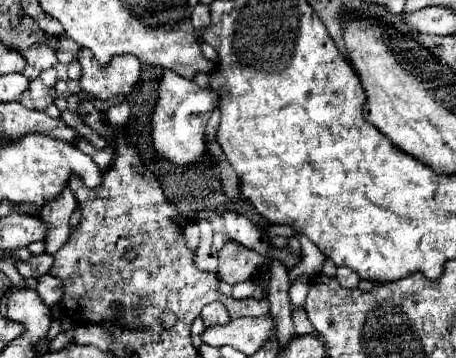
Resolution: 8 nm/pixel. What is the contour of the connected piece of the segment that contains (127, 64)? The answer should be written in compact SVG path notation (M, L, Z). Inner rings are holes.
M80 48L76 60L82 66L80 84L84 92L102 100L126 96L140 80L140 60L132 54L114 56L108 66L100 66L88 48Z

